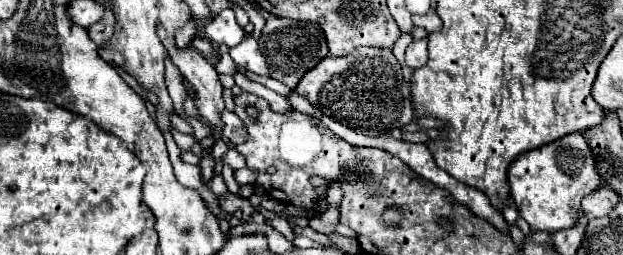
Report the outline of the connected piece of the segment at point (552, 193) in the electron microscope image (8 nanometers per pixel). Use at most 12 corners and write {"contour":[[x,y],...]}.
{"contour":[[582,133],[522,155],[510,193],[534,231],[578,223],[604,187]]}

